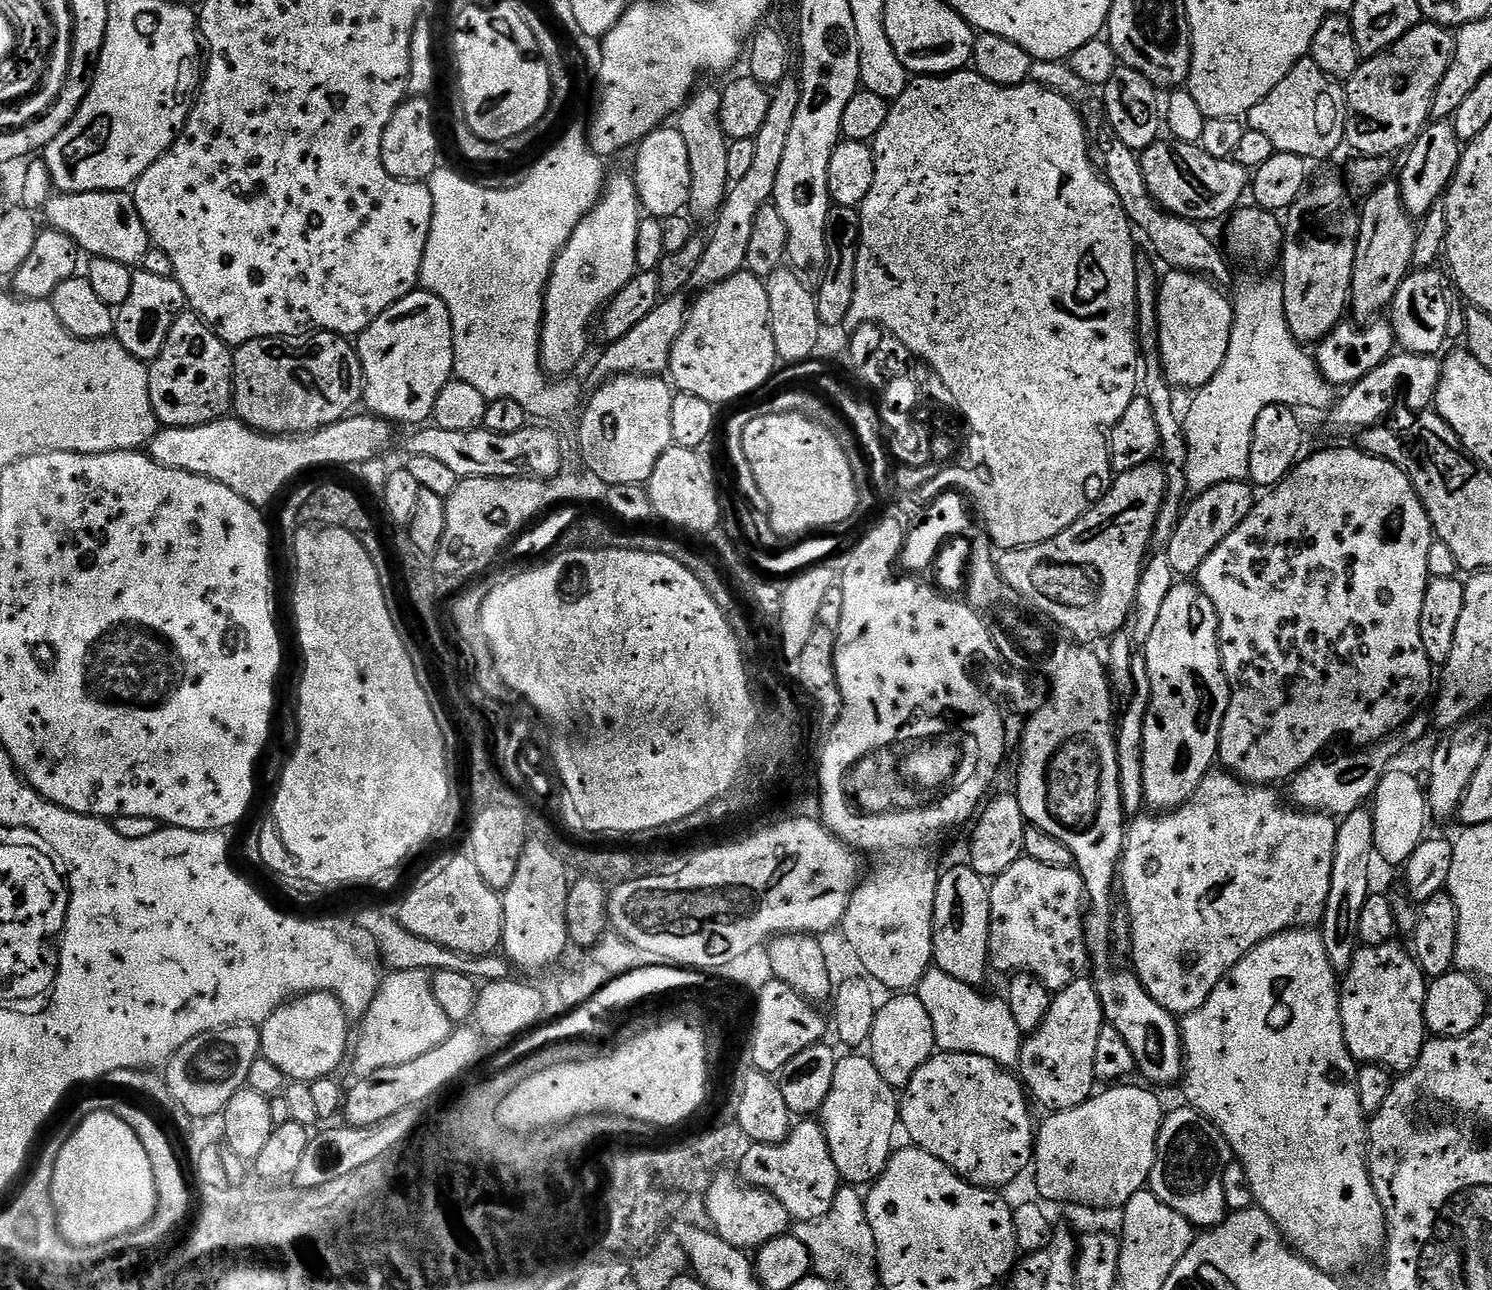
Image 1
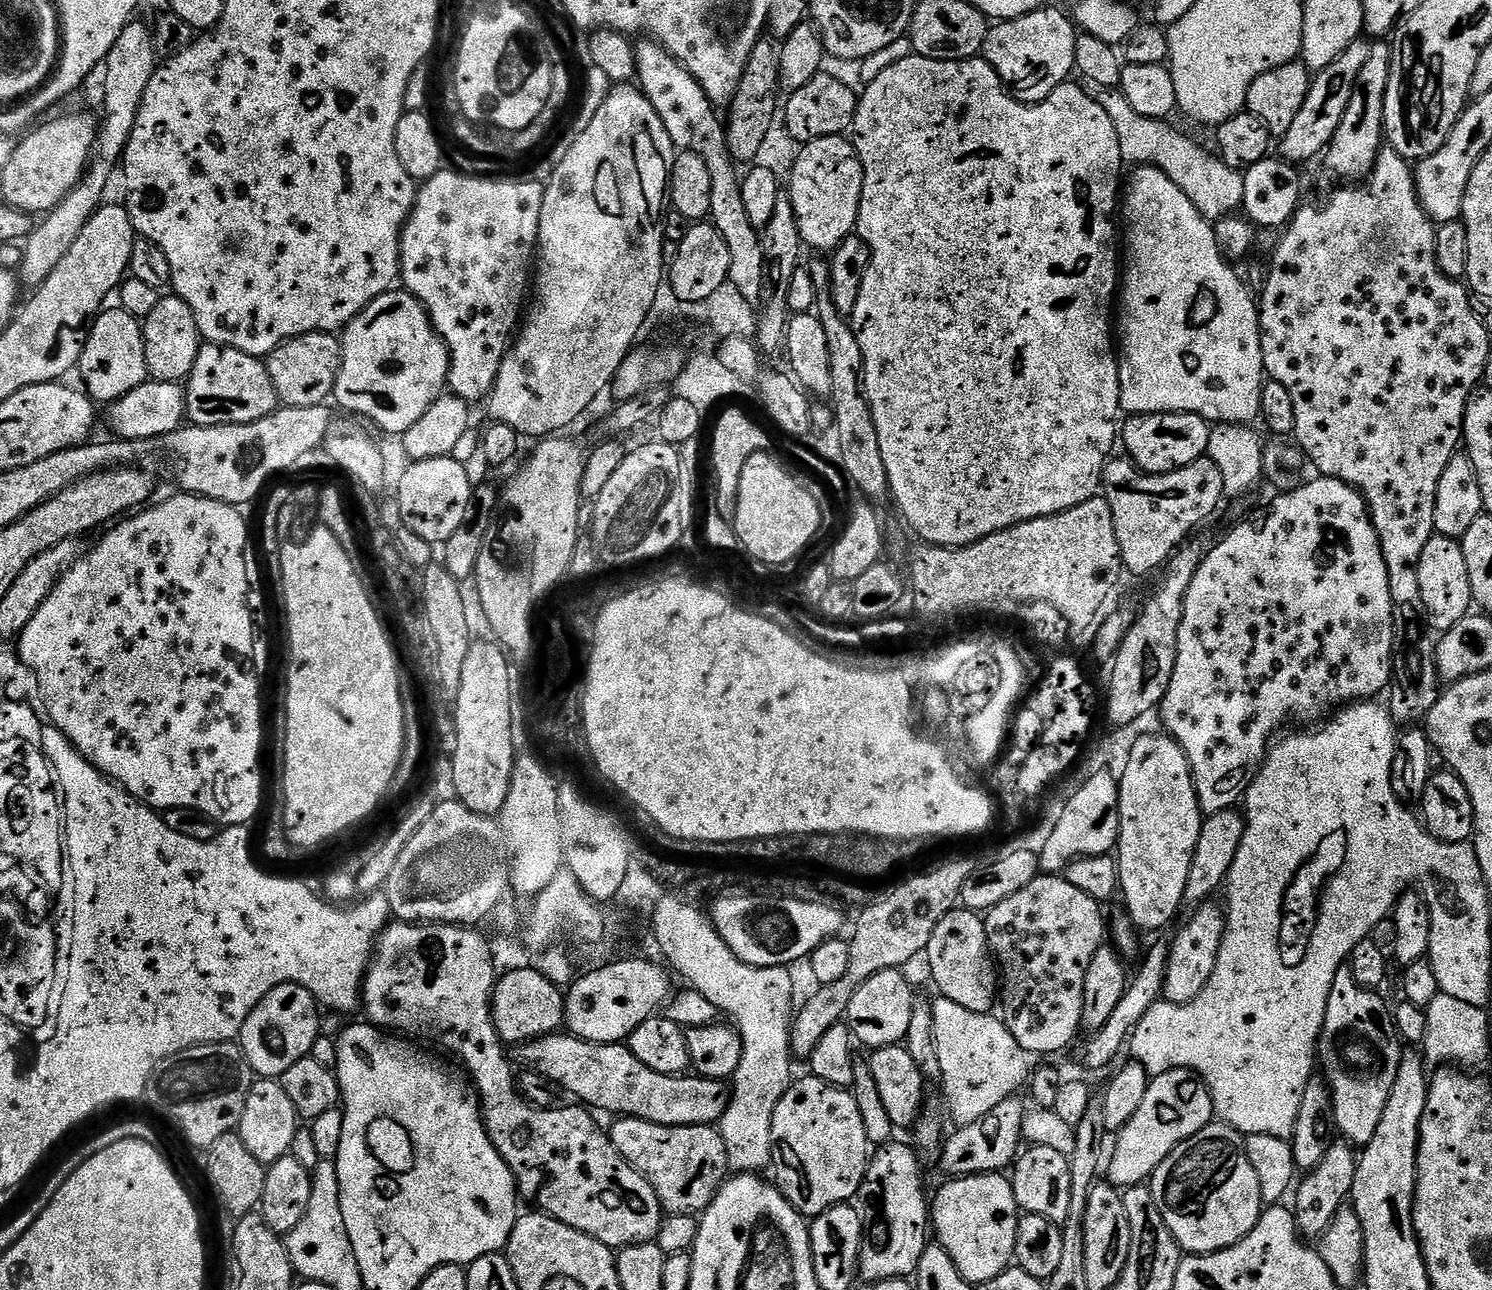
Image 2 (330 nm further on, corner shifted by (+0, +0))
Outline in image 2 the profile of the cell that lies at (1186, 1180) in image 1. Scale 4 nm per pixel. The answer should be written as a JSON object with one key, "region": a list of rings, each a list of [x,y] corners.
{"region":[[[1213,1122],[1198,1130],[1198,1134],[1186,1138],[1186,1142],[1174,1146],[1171,1154],[1152,1173],[1150,1187],[1154,1202],[1158,1202],[1158,1210],[1170,1234],[1185,1253],[1220,1252],[1223,1248],[1234,1246],[1246,1238],[1250,1230],[1254,1230],[1265,1202],[1258,1186],[1258,1174],[1254,1174],[1254,1166],[1250,1166],[1244,1142],[1245,1137],[1236,1128],[1223,1122]]]}

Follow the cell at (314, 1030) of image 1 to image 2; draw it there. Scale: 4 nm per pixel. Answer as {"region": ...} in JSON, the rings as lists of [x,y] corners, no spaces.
{"region":[[[297,984],[274,986],[246,1018],[238,1037],[238,1047],[253,1073],[260,1078],[278,1078],[294,1066],[294,1062],[309,1055],[320,1035],[321,1009],[316,997]]]}

